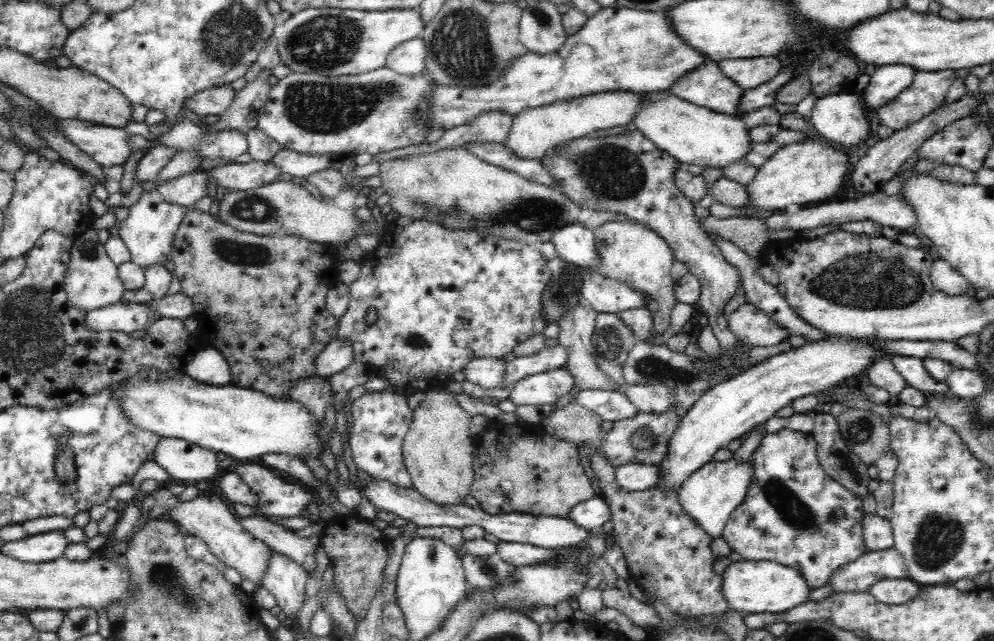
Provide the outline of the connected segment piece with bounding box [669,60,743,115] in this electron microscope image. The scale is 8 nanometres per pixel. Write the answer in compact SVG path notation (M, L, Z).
M710 60L684 72L669 91L690 104L726 115L737 112L738 96L743 92L742 87L728 79L717 63Z

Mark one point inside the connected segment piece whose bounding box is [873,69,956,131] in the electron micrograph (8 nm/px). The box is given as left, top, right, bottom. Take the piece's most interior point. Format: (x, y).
(925, 93)

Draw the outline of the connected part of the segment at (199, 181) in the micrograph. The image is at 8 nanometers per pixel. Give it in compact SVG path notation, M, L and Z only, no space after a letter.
M200 168L173 180L164 181L156 187L164 201L183 207L190 207L206 196L208 174Z

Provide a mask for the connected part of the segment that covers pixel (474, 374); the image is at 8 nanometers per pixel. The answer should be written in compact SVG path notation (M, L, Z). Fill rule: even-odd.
M492 357L475 358L463 368L466 381L478 384L485 389L494 389L501 384L502 374L504 374L504 364L502 359Z

